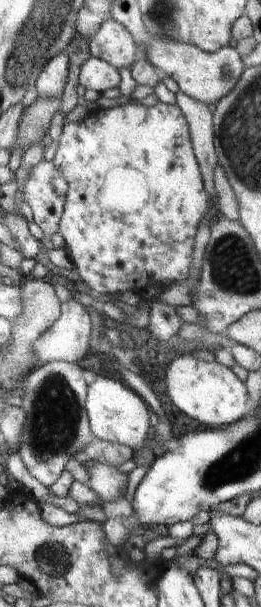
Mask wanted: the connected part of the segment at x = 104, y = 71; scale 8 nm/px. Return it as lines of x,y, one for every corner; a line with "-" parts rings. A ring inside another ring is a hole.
93,56
85,61
79,72
81,91
96,90
100,94
117,88
120,78
119,70
105,60

